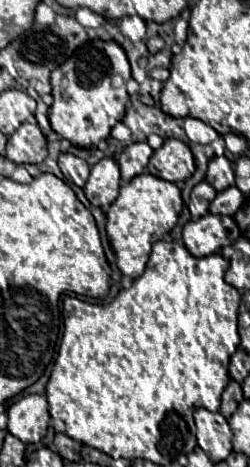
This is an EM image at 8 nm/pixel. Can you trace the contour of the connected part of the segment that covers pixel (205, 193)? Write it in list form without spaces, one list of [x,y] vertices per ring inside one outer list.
[[[199,182],[195,188],[193,188],[193,198],[195,200],[199,200],[199,198],[203,198],[203,200],[207,200],[207,202],[211,202],[215,196],[217,196],[217,192],[215,192],[215,188],[211,186],[211,184],[207,184],[207,182]]]

